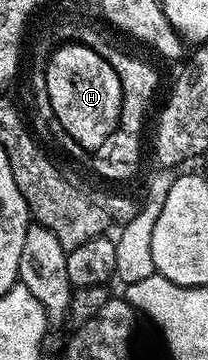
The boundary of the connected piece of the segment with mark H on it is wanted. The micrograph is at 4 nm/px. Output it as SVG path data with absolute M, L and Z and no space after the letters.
M72 41L58 45L49 54L43 67L45 67L43 81L46 84L46 94L63 128L87 152L97 150L99 144L103 144L103 140L107 140L107 136L111 136L111 132L116 130L117 123L121 120L121 85L119 76L115 76L115 68L111 68L111 64L107 64L107 60L99 56L99 52L87 48L82 42Z

